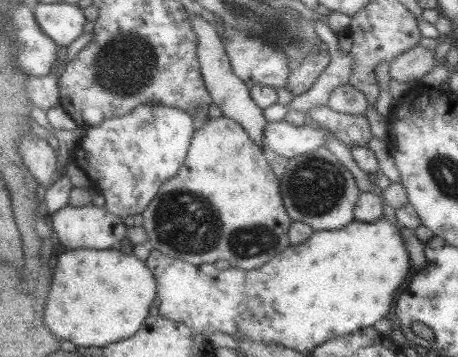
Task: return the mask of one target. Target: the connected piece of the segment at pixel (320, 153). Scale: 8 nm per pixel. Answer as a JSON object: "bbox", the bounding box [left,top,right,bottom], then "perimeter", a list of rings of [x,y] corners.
{"bbox":[279,146,362,230],"perimeter":[[[321,146],[314,152],[292,157],[279,178],[284,206],[293,221],[302,221],[313,230],[336,230],[354,220],[354,209],[362,191],[329,148]]]}

